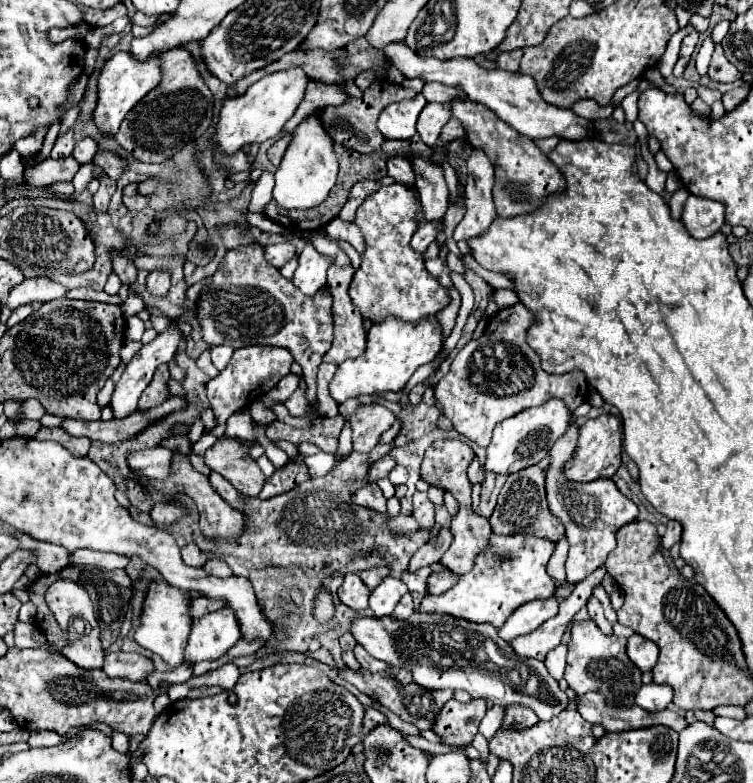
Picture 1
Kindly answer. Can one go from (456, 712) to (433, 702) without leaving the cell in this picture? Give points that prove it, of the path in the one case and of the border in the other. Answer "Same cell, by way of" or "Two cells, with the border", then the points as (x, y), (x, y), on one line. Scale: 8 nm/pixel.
Two cells, with the border (433, 730), (434, 725), (437, 724), (437, 718), (440, 716), (440, 713), (442, 712), (444, 705), (446, 705), (447, 702), (450, 702), (453, 699)

